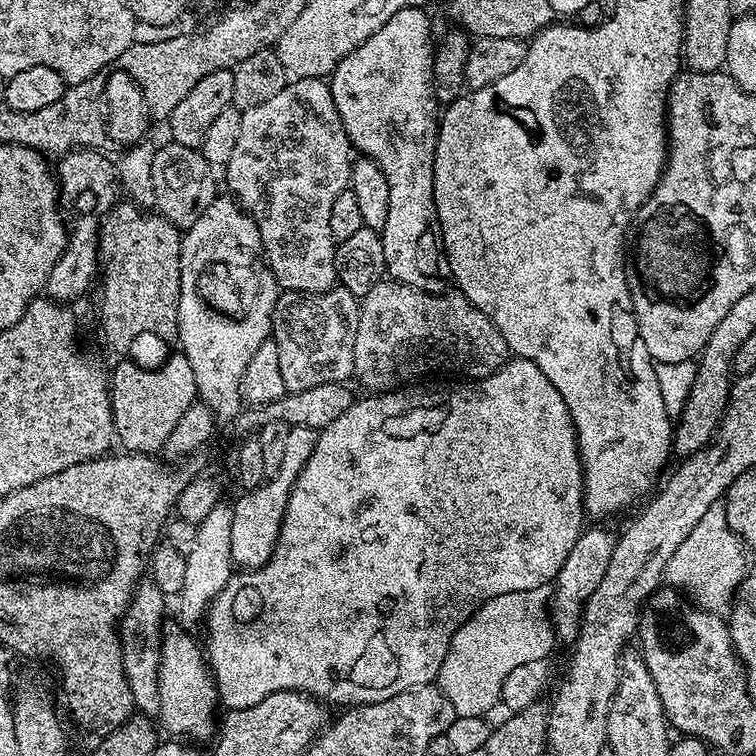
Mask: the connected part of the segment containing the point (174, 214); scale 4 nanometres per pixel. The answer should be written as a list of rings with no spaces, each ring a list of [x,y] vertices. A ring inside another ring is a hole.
[[[171,141],[159,151],[156,150],[152,158],[152,177],[159,215],[164,216],[172,225],[184,232],[190,226],[194,226],[208,206],[217,199],[218,182],[214,172],[214,166],[197,148]]]

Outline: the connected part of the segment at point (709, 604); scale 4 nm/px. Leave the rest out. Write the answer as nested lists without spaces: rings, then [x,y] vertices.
[[[723,503],[710,506],[706,514],[690,530],[686,542],[674,550],[674,558],[670,558],[666,580],[673,589],[679,590],[696,607],[706,612],[724,614],[734,603],[737,588],[746,575],[746,548],[741,537],[732,531],[724,513]]]

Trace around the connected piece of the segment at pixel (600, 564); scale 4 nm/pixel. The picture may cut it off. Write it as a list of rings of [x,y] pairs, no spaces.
[[[588,526],[581,532],[578,542],[574,542],[574,550],[566,554],[566,562],[562,562],[562,570],[556,575],[554,587],[550,592],[550,619],[552,630],[557,641],[565,646],[576,643],[580,632],[580,621],[584,615],[584,603],[588,595],[602,582],[606,574],[606,566],[610,566],[610,554],[614,554],[617,533],[607,532],[604,526]]]

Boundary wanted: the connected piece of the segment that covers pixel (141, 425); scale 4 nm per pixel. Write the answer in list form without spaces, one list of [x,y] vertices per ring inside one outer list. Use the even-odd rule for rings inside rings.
[[[173,354],[161,368],[139,368],[124,358],[110,372],[110,395],[112,398],[112,426],[115,439],[124,452],[156,454],[163,449],[166,438],[174,431],[174,425],[182,414],[197,403],[194,370],[183,354]]]

